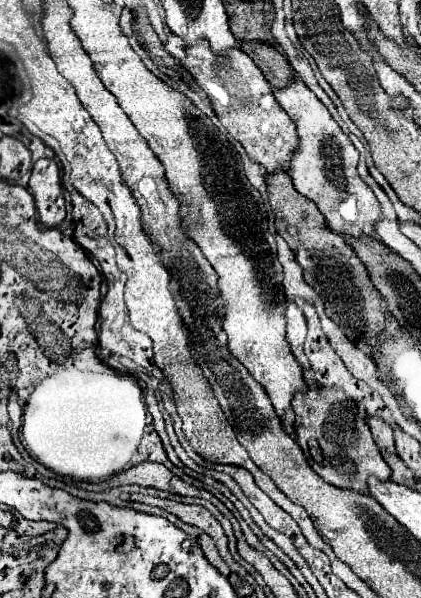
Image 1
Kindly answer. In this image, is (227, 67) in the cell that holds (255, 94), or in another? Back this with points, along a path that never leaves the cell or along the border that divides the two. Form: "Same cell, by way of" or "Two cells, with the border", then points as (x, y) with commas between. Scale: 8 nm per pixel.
Same cell, by way of (255, 91), (243, 79)

